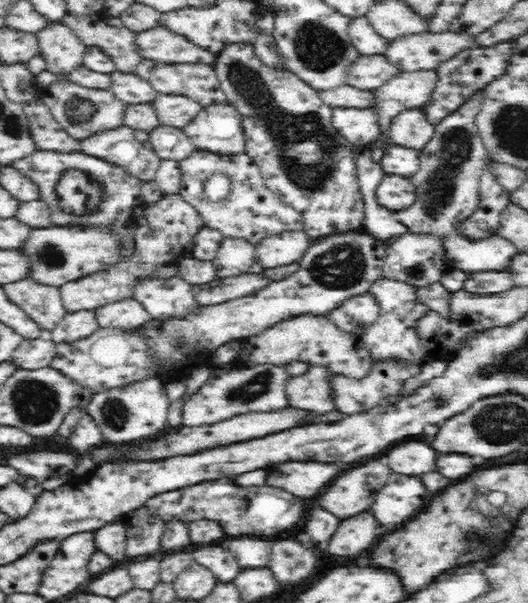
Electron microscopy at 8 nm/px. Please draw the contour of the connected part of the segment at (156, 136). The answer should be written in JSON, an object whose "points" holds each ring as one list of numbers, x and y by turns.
{"points":[[159,125,149,134,153,149,162,160,181,163,198,151,198,147,183,129]]}

